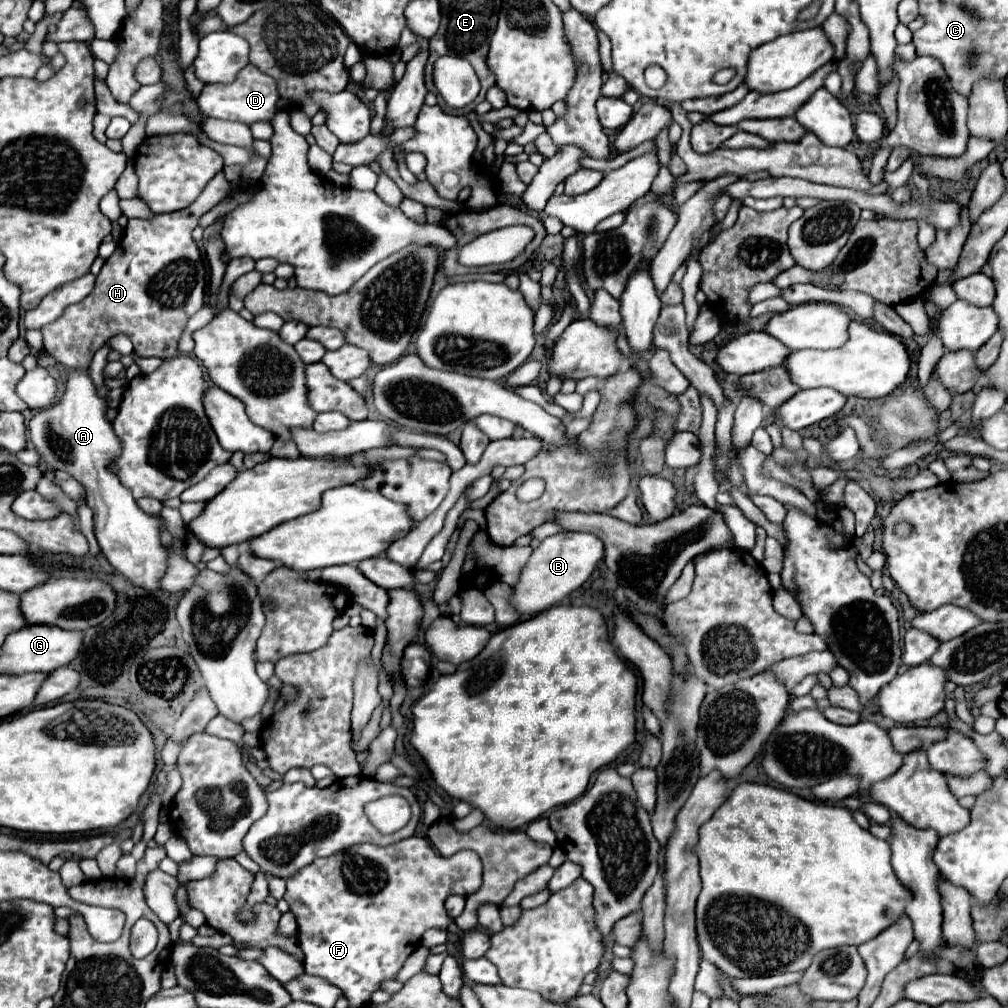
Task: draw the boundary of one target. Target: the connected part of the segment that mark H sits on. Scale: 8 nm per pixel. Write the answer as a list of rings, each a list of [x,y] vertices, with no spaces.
[[[219,171],[205,191],[185,209],[173,211],[173,213],[161,213],[153,215],[151,219],[129,219],[123,239],[121,239],[121,249],[117,247],[115,253],[105,261],[101,273],[97,275],[97,283],[93,291],[75,305],[69,305],[63,315],[45,325],[41,329],[45,337],[45,351],[59,361],[65,367],[85,367],[91,363],[91,357],[95,353],[95,341],[105,343],[111,337],[125,333],[135,347],[135,353],[139,357],[161,357],[161,359],[171,359],[177,355],[177,341],[189,321],[191,315],[195,315],[203,307],[203,291],[205,291],[205,263],[201,257],[201,251],[197,243],[191,237],[191,231],[199,225],[199,217],[213,209],[219,201],[223,201],[229,195],[231,187],[225,175]]]

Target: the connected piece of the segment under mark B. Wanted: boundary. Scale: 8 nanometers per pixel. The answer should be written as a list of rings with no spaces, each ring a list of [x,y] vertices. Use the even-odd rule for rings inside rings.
[[[565,531],[547,537],[545,541],[539,543],[537,549],[533,549],[529,561],[525,563],[525,569],[521,569],[519,581],[513,585],[513,593],[509,599],[513,609],[521,615],[531,615],[531,613],[541,613],[551,605],[559,603],[589,579],[603,553],[605,551],[601,539],[591,533]]]

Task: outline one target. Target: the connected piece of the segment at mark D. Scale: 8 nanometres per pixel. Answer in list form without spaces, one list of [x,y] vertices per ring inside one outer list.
[[[247,65],[237,75],[237,81],[233,81],[233,85],[205,85],[197,97],[197,105],[207,117],[241,121],[245,125],[251,125],[255,121],[271,121],[275,113],[281,111],[277,107],[277,99],[279,99],[279,93],[277,93],[275,79],[261,73],[255,65]]]

